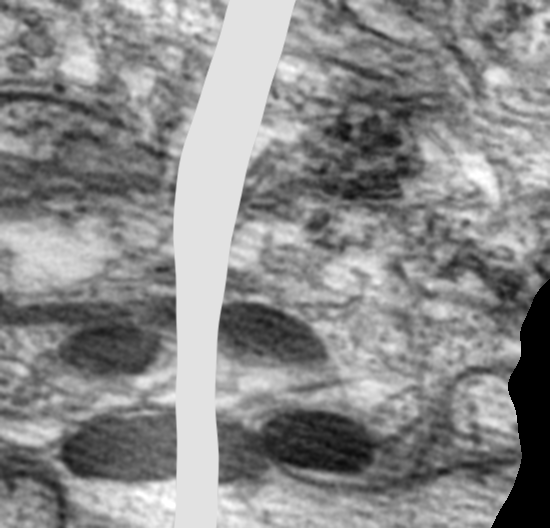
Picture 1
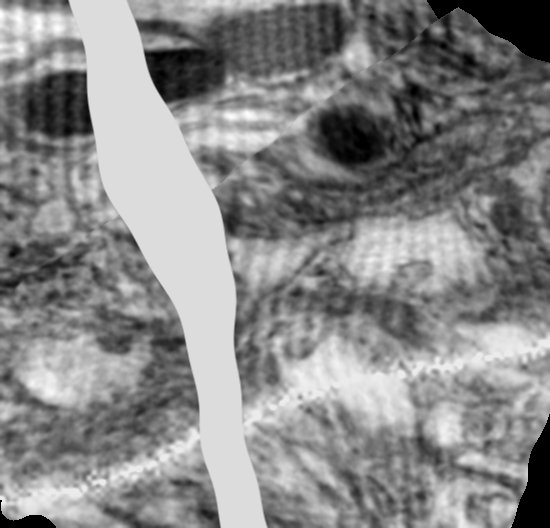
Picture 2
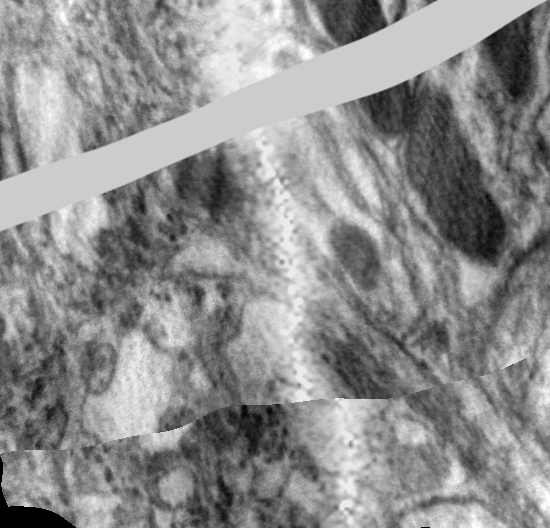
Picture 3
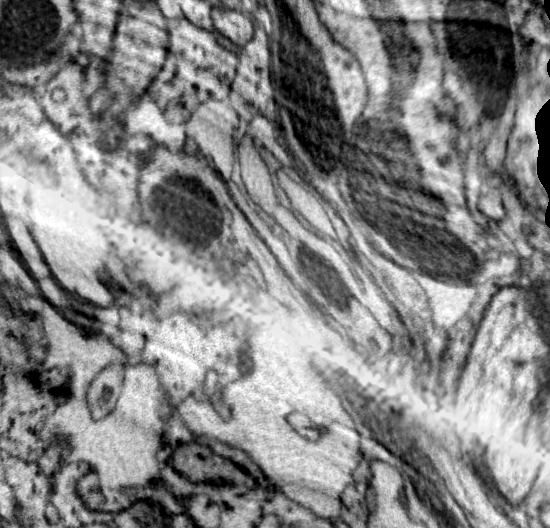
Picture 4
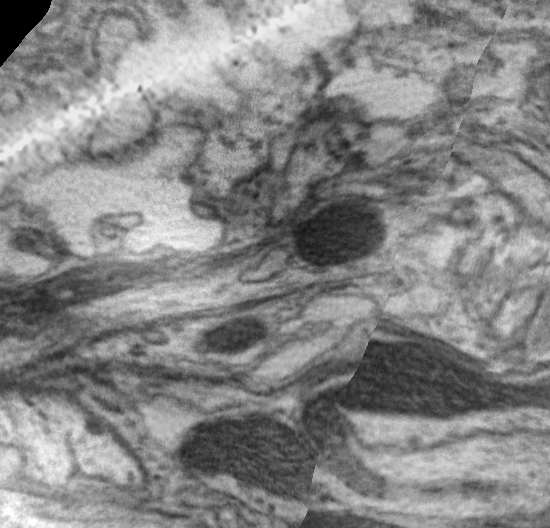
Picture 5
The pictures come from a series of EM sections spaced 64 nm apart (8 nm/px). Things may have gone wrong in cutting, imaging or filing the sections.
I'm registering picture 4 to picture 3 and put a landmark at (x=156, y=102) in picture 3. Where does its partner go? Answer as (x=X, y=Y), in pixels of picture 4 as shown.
(x=150, y=160)

